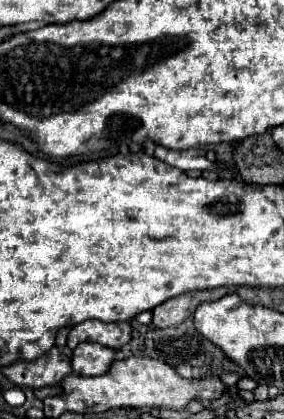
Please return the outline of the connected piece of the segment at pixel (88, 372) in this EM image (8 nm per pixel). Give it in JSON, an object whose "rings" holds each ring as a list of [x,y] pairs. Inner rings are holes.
{"rings":[[[85,342],[79,344],[73,350],[71,356],[71,368],[73,374],[83,374],[83,376],[99,376],[103,372],[107,372],[109,364],[115,360],[113,350],[101,346],[101,344],[93,344],[93,342]]]}

